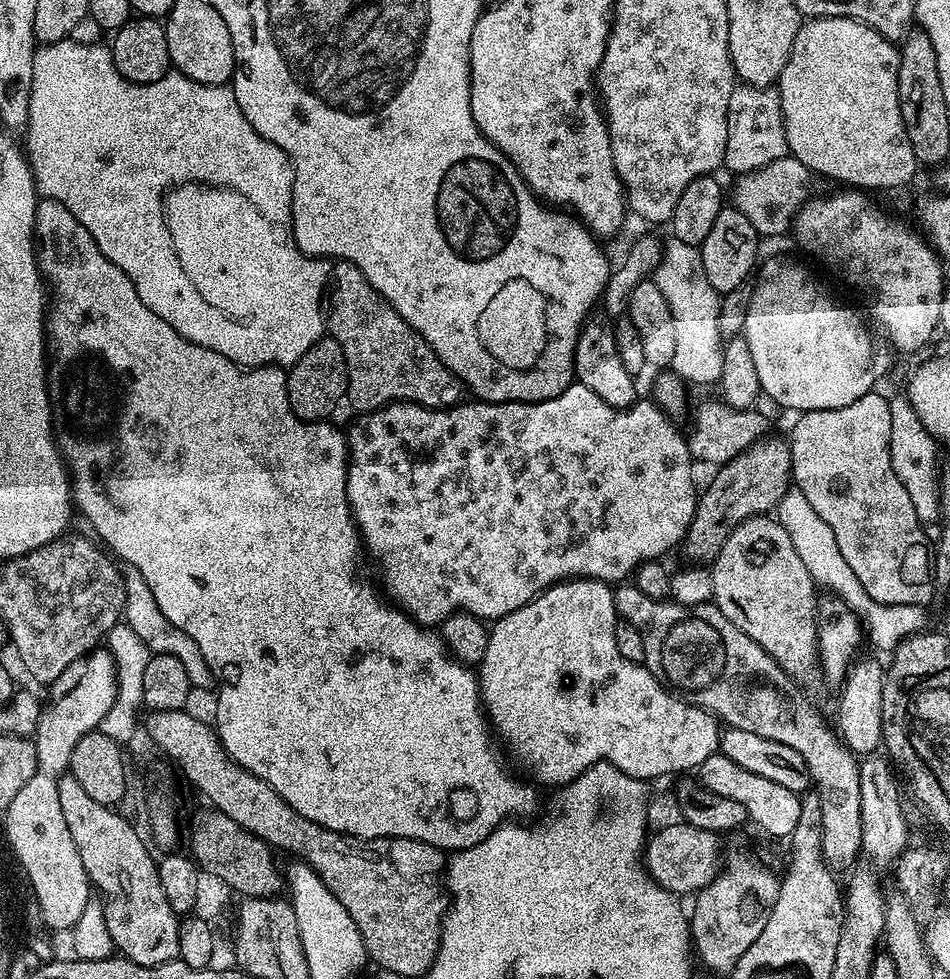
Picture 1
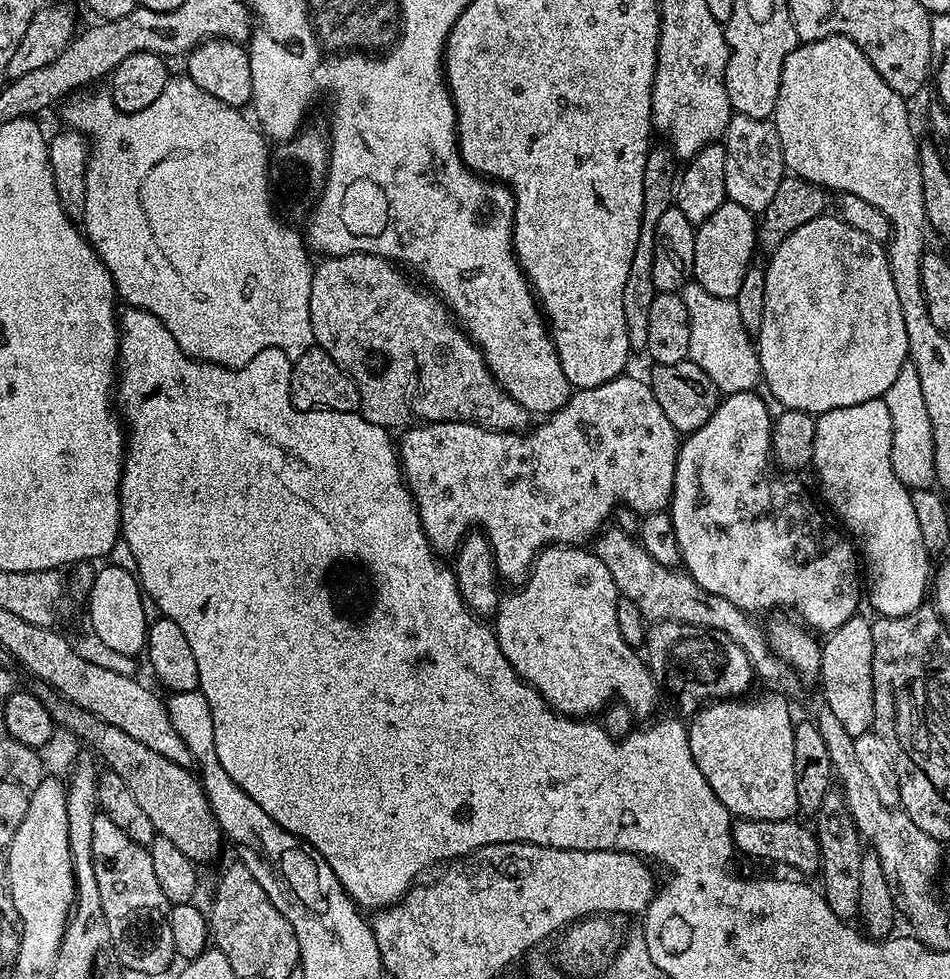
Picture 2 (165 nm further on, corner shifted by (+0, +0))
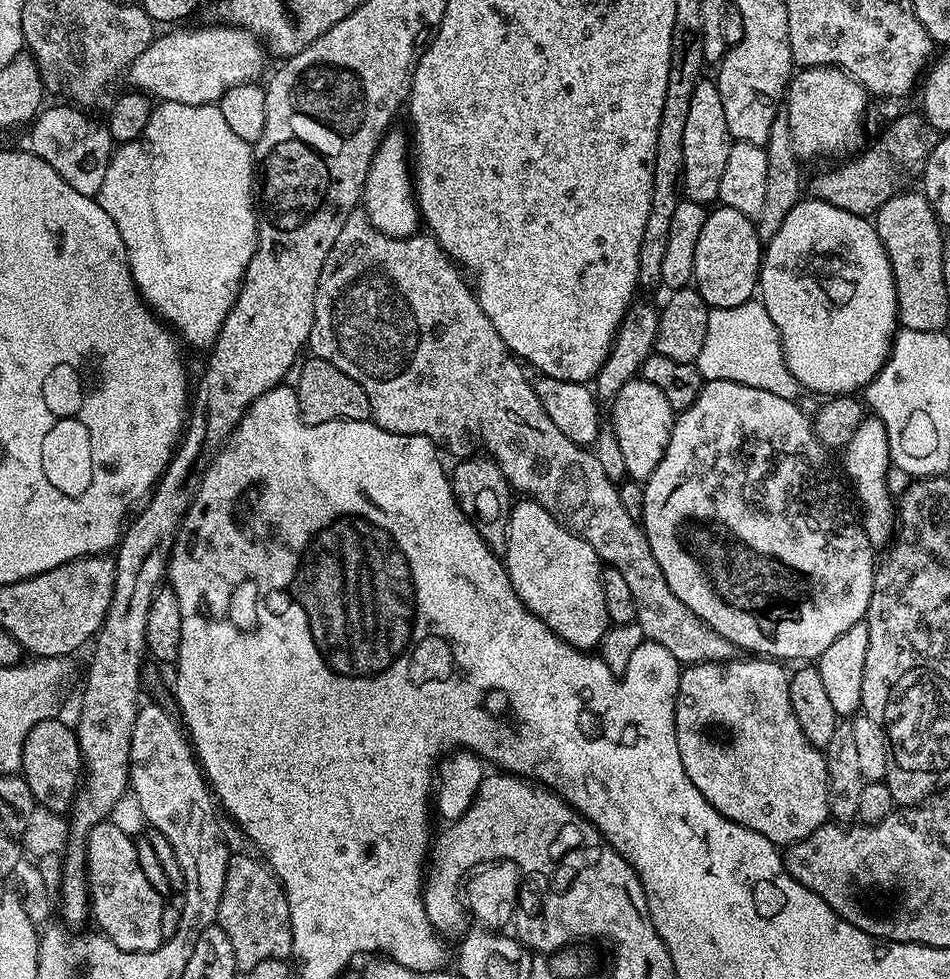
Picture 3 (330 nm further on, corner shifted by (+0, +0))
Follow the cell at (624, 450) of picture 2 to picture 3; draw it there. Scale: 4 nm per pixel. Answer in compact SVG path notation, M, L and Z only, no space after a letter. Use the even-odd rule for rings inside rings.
M633 378L625 382L615 397L610 400L612 406L612 422L610 429L617 435L618 445L626 462L626 472L633 481L643 482L658 470L658 462L662 462L662 454L666 454L666 446L670 442L674 413L670 402L666 402L666 394L658 390L650 382L642 378Z

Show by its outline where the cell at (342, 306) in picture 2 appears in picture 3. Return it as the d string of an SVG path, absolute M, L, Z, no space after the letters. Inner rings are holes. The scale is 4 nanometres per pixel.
M363 211L351 212L342 226L342 231L338 234L338 239L334 242L334 250L330 250L330 254L322 266L322 274L318 278L316 297L314 298L314 326L310 330L310 338L307 342L310 352L312 348L311 355L315 359L325 360L338 366L338 370L342 370L342 374L350 374L350 378L354 378L354 382L358 382L358 386L362 386L362 390L366 390L366 398L370 398L370 406L372 407L371 421L382 430L390 430L394 434L406 434L407 436L424 436L432 441L437 449L449 448L452 452L461 451L460 453L465 451L463 448L471 440L481 440L488 447L485 448L487 455L495 460L497 466L502 470L502 474L517 493L538 501L543 508L550 510L552 517L560 524L566 525L576 536L581 536L607 567L622 570L622 578L626 578L626 583L630 585L630 591L634 594L636 623L640 624L647 639L654 641L658 646L666 646L666 650L670 650L670 654L674 654L674 658L680 661L681 665L737 659L738 649L735 645L724 638L722 634L716 633L706 622L702 622L702 618L695 616L686 605L678 602L678 594L674 594L674 590L670 590L670 582L666 582L666 574L662 574L662 566L658 566L658 562L654 558L654 550L650 550L650 542L646 538L643 527L634 518L630 518L630 514L626 514L626 506L622 506L618 484L606 476L601 463L598 462L598 458L592 450L589 450L585 445L570 442L570 438L566 438L566 434L562 434L562 430L558 430L558 426L554 426L550 414L546 414L546 410L538 398L533 381L531 379L528 381L528 376L524 373L526 371L525 365L512 355L506 342L502 342L502 338L498 338L498 330L494 330L494 322L490 322L490 318L486 318L482 306L476 301L475 291L470 287L469 281L467 279L464 281L460 277L462 275L461 269L457 267L451 256L446 255L435 238L428 234L420 235L387 236L368 221Z

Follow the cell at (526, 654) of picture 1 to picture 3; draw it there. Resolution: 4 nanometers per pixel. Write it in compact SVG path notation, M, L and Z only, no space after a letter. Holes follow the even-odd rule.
M520 498L512 505L512 517L508 523L508 545L502 554L504 567L508 569L510 584L514 586L514 594L524 603L536 617L558 638L565 640L570 646L592 650L599 645L607 634L610 621L606 614L606 598L602 595L602 562L598 554L581 536L576 536L566 525L560 524L538 501L531 498Z

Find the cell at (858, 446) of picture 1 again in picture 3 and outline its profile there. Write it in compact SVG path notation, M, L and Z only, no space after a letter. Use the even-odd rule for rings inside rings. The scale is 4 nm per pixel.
M866 418L860 423L858 430L854 430L854 436L850 438L850 442L844 444L842 455L844 455L843 475L854 496L854 491L856 491L856 496L860 499L861 509L859 508L859 511L862 513L864 532L873 546L887 545L896 530L898 508L894 503L894 492L892 496L891 490L888 489L888 468L891 469L893 463L890 458L890 446L884 423L875 418Z

